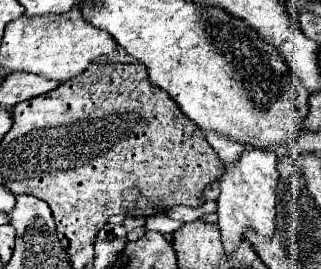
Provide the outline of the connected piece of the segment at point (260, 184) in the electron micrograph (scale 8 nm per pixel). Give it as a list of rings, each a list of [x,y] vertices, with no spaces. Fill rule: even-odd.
[[[246,146],[240,158],[232,164],[224,164],[224,174],[218,180],[220,198],[218,202],[218,226],[222,234],[222,244],[226,252],[234,252],[244,238],[246,228],[254,228],[262,236],[272,236],[274,232],[274,204],[278,188],[276,152],[266,152],[262,148]]]

